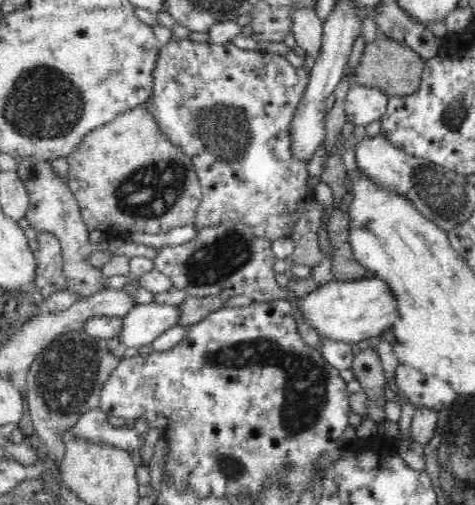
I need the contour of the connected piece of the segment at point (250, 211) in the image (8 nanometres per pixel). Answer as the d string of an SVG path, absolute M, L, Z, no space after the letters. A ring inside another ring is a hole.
M172 39L172 42L166 46L160 45L158 63L153 75L153 93L152 97L144 103L158 122L160 130L166 137L180 147L184 154L192 159L192 165L195 169L199 184L201 185L202 198L194 218L193 226L196 230L202 230L204 227L216 226L226 221L248 222L254 236L268 238L269 241L278 240L278 238L288 238L293 236L297 220L300 220L304 206L308 202L315 200L314 190L308 191L309 176L308 161L300 161L292 153L292 135L290 135L290 126L295 113L299 108L299 103L303 100L304 90L309 84L309 74L303 67L296 69L284 56L278 56L273 53L263 53L256 50L242 50L231 43L202 44L192 42L191 39Z

